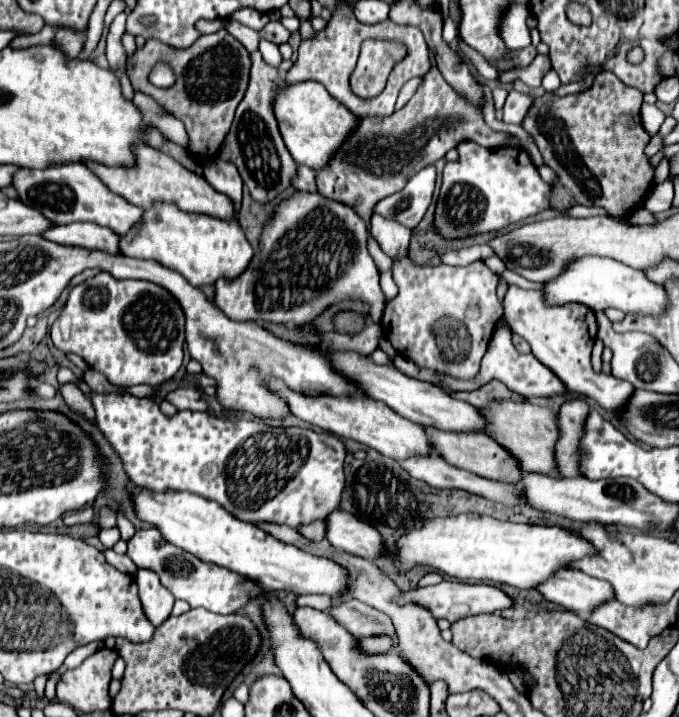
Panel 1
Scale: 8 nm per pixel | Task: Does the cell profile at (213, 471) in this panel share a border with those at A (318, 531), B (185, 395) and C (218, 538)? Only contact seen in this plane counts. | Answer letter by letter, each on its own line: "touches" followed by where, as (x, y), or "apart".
A: touches (311, 523)
B: touches (191, 410)
C: touches (198, 495)

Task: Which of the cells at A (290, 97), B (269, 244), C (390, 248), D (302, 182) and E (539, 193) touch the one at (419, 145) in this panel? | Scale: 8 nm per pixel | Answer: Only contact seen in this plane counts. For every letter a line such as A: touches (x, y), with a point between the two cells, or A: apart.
A: touches (340, 147)
B: touches (346, 205)
C: touches (370, 221)
D: touches (316, 180)
E: touches (480, 144)

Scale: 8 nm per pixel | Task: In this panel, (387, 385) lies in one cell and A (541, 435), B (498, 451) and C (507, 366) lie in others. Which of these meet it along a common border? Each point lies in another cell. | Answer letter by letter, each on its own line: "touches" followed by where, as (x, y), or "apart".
A: touches (485, 418)
B: touches (453, 431)
C: touches (416, 377)

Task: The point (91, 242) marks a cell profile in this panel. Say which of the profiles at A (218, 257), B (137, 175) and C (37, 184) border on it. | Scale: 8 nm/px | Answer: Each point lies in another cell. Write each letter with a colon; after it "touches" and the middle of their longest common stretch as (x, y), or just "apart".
A: touches (119, 246)
B: apart
C: touches (94, 223)

